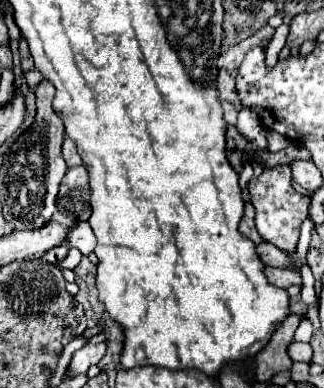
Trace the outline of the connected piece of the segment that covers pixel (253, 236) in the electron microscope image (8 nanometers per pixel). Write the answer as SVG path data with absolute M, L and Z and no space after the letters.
M246 201L244 215L242 215L242 219L240 219L238 231L240 231L244 237L248 237L250 241L254 241L254 243L262 243L262 237L258 235L256 227L254 227L254 207L252 207L250 201Z

